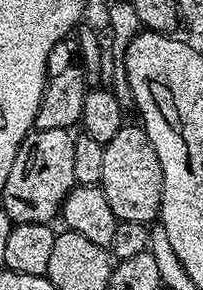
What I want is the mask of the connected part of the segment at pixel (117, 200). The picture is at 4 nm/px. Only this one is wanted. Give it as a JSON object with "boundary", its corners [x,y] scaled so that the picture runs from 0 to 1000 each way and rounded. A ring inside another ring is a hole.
{"boundary":[[[621,424],[586,466],[512,503],[493,645],[576,759],[768,766],[793,728],[803,576],[783,576],[783,534],[764,534],[764,507],[744,507],[744,479],[724,479],[709,441],[675,424]]]}

